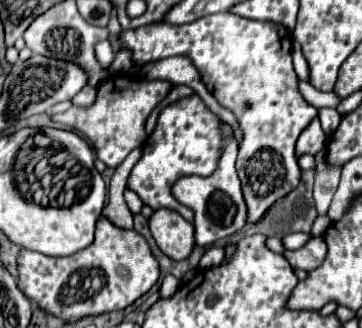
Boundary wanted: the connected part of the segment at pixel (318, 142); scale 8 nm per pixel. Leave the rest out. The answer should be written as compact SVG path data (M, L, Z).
M315 118L315 122L311 122L311 126L307 126L307 130L299 136L297 156L317 154L317 152L321 152L325 148L325 144L327 144L327 136L323 134L319 120Z

